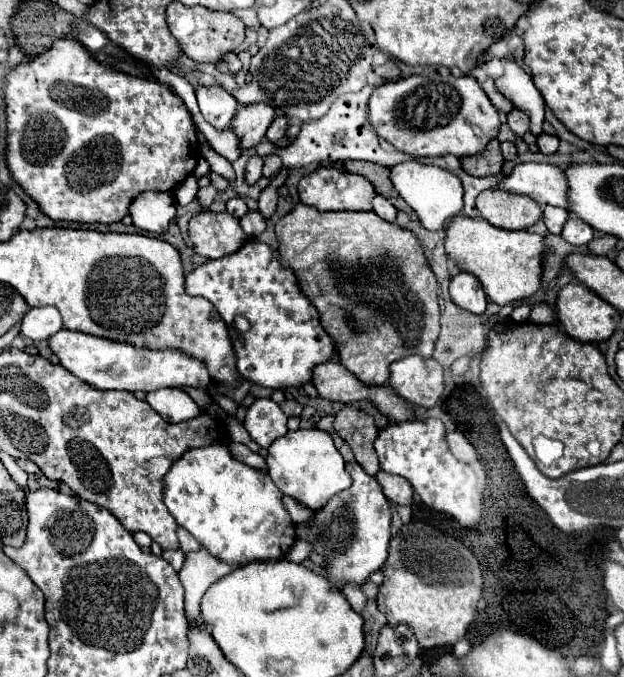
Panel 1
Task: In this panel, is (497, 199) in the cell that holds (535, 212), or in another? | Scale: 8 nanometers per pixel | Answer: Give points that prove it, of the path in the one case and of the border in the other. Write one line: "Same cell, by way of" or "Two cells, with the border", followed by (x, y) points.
Same cell, by way of (530, 207)

